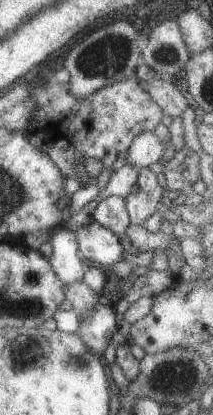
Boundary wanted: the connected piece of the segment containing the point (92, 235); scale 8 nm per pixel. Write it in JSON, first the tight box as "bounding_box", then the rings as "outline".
{"bounding_box":[75,220,124,266],"outline":[[[94,220],[81,225],[75,231],[77,254],[101,266],[108,266],[122,260],[124,250],[116,235]]]}

